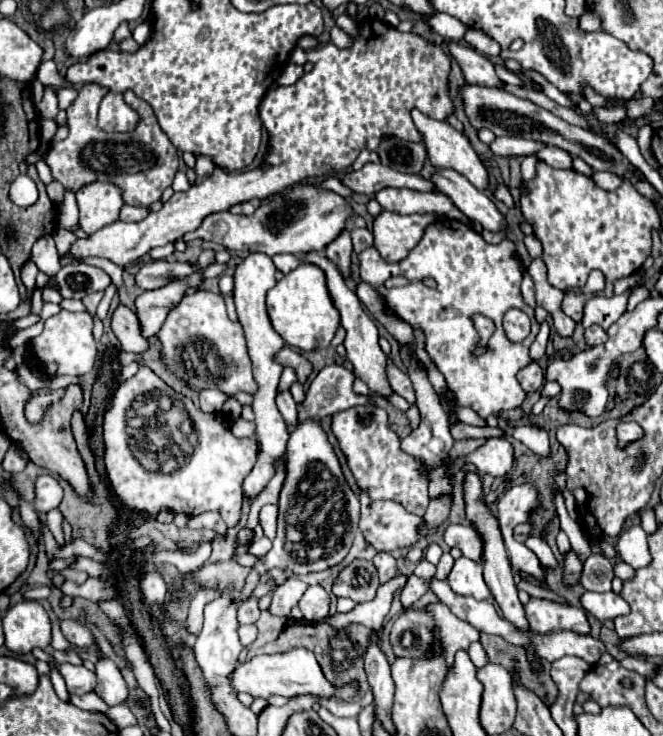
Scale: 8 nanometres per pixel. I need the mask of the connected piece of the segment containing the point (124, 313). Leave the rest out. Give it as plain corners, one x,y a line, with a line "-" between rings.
117,304
117,308
113,310
111,330
117,336
117,340
121,342
123,350
127,350
127,352
143,354
149,346
149,342
145,338
141,338
139,320
137,320
135,312
129,310
125,304

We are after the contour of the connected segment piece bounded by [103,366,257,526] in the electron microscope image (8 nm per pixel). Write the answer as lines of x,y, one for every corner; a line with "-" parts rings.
141,366
133,378
117,388
105,412
105,468
117,500
127,510
149,518
155,518
161,510
171,510
173,514
183,512
187,516
217,510
221,512
227,526
235,526
239,522
243,504
241,478
245,478
245,474
249,474
249,470
253,468
253,458
257,456
257,442
251,438
235,438
229,430
227,420
221,414
205,416
195,408
185,408
191,414
191,422
197,432
195,452
191,454
189,462
185,462
185,466
181,466
173,474
149,474
149,470
139,464
137,458
133,458
133,452
129,450
129,432
125,426
125,412
129,410
129,402
133,402
137,394
147,394
149,390
165,390
165,394
169,394
169,386
147,366

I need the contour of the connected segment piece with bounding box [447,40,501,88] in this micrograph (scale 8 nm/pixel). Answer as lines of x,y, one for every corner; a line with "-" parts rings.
455,40
447,42
447,48
449,48
449,54
453,56
453,60
461,66
467,82
473,82
473,84
479,84
479,86
501,88
501,80
497,78
495,68
487,60
487,56
483,56
477,50
463,46

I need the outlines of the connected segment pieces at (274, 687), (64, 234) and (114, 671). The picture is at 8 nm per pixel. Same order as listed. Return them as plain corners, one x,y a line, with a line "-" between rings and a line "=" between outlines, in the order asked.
295,648
291,652
285,654
261,654
261,656
253,656
247,662
241,662
231,674
229,674
229,682
233,686
233,690
237,692
247,692
251,696
259,696
259,698
269,698
273,694
285,696
285,698
293,698
297,694
313,694
313,696
327,696
327,698
341,698
341,700
349,700
355,696
355,686
345,686
345,688
333,688
333,684
329,684
321,672
321,666
317,664
315,656
311,650
307,648
=
57,228
57,230
55,230
55,234
53,234
53,238
55,238
55,244
57,244
59,254
65,254
65,250
69,250
71,234
69,234
65,228
=
99,650
97,654
97,662
95,662
95,674
97,674
97,686
95,686
95,692
109,704
109,706
115,706
115,704
123,704
129,696
129,690
127,690
127,684
117,668
117,664

